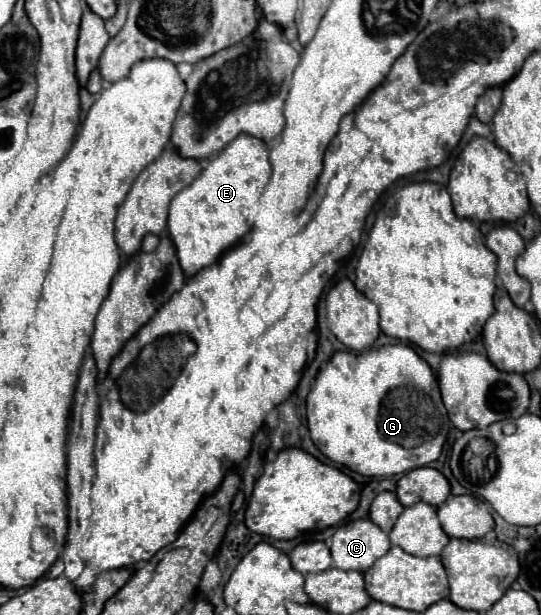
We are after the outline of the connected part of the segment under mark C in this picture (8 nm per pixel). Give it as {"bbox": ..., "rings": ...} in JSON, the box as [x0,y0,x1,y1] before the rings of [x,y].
{"bbox":[331,517,391,571],"rings":[[[367,517],[341,525],[331,537],[333,565],[343,571],[367,571],[389,549],[391,541],[387,533]]]}

